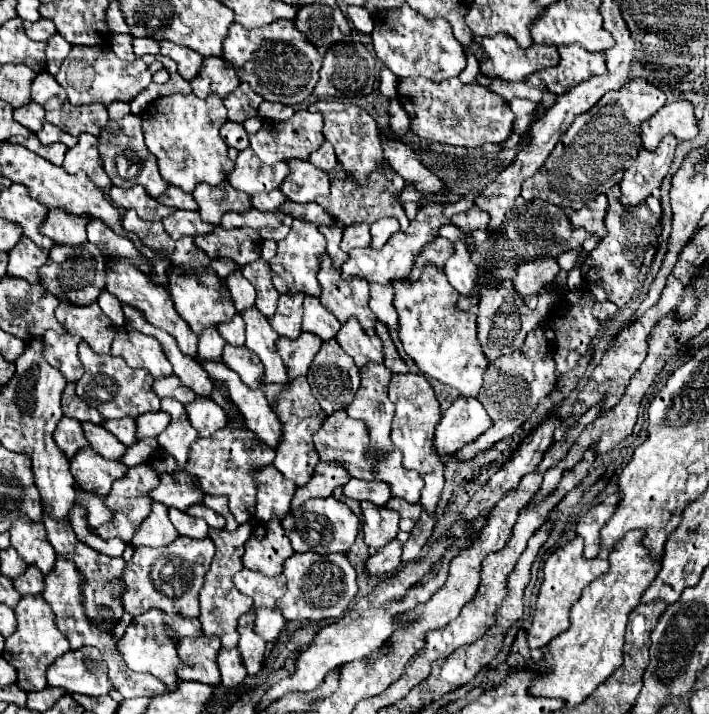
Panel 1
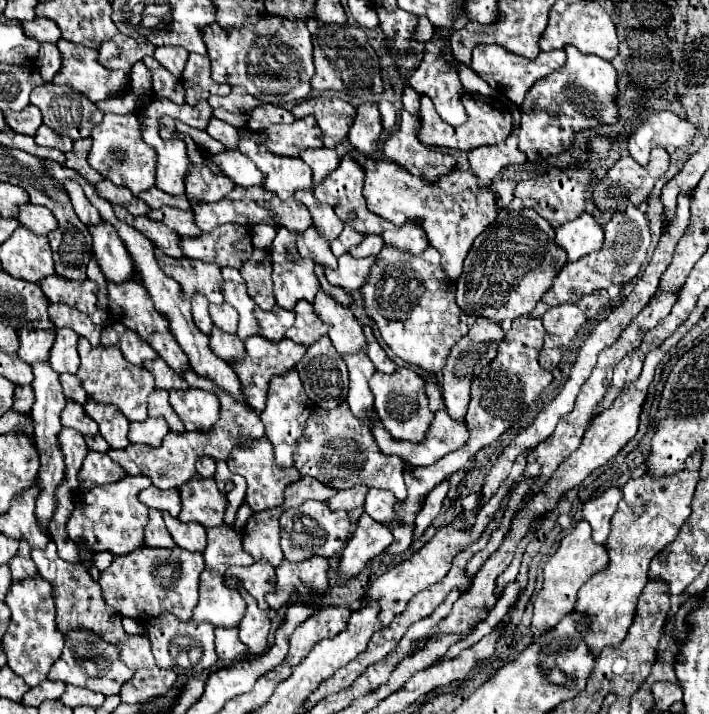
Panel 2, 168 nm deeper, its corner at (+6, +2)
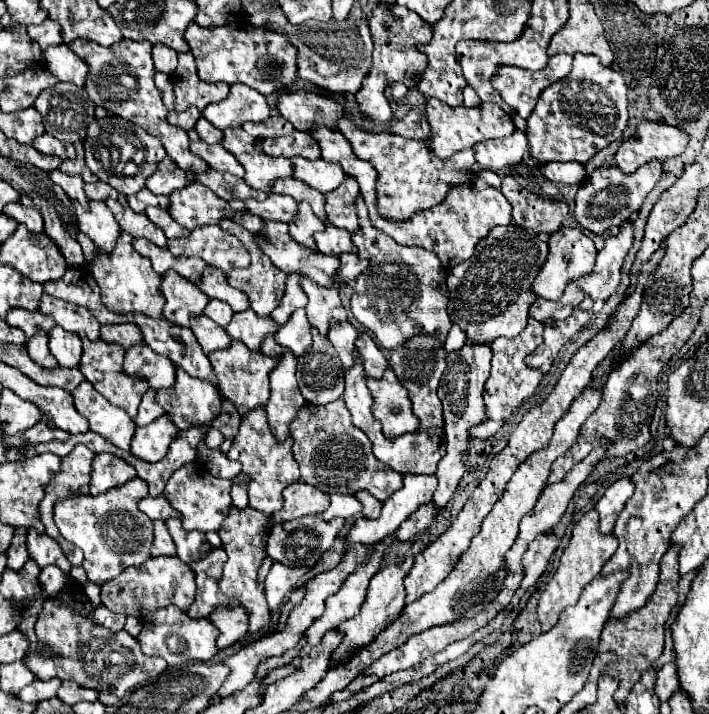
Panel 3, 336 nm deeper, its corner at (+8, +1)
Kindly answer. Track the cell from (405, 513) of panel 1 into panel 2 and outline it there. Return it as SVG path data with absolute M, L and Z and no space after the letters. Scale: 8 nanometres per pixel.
M368 489L364 511L378 523L392 523L392 503L398 503L392 491Z

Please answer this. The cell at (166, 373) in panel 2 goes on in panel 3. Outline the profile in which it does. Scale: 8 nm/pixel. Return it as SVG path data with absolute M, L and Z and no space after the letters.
M138 344L126 352L124 372L130 376L142 376L148 380L150 388L170 388L176 380L176 368L166 356L156 354L146 344Z

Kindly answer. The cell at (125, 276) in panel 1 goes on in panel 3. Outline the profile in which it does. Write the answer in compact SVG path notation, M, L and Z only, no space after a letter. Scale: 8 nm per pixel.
M74 202L74 206L80 232L84 232L100 252L112 252L122 230L118 228L118 222L106 204L90 202L90 210L84 210L78 202Z

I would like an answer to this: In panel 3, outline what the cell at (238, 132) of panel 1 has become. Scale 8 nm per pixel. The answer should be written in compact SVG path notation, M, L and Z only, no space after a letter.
M200 118L196 124L196 132L206 144L222 144L222 130L214 128L206 118Z

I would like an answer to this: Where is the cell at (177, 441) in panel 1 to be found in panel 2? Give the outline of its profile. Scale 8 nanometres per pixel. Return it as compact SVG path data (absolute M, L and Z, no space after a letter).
M154 389L150 393L150 397L148 397L148 415L150 417L164 417L172 431L184 433L184 427L182 427L178 415L172 411L172 405L168 403L168 391Z

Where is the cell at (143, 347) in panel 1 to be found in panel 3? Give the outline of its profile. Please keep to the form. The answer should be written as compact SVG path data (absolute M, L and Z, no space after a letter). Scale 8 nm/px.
M106 324L100 328L100 338L104 342L116 342L124 350L130 350L136 344L144 344L142 330L136 324Z

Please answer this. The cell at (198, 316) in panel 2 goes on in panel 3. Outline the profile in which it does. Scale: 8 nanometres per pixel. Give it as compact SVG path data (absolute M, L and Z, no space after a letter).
M166 272L162 280L162 294L166 298L164 316L174 324L190 326L190 316L202 314L208 304L208 296L184 276Z

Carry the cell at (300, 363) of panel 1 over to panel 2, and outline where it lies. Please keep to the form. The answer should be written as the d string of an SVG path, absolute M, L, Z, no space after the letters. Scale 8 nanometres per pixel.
M260 335L256 337L248 337L246 339L246 353L240 361L230 361L234 373L240 379L240 389L246 397L246 403L250 409L254 409L258 415L264 411L264 403L266 403L266 393L268 393L268 383L272 379L272 375L282 375L288 369L292 369L302 355L306 353L304 347L300 347L300 343L292 343L290 339L282 339L276 343L268 343L268 339L260 339Z

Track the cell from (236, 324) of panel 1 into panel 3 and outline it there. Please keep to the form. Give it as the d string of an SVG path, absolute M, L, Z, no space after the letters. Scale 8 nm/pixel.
M210 300L208 306L204 308L204 316L212 318L212 320L214 320L216 324L220 324L220 326L226 326L226 324L230 324L234 312L232 312L232 308L230 308L228 304L224 304L222 300Z

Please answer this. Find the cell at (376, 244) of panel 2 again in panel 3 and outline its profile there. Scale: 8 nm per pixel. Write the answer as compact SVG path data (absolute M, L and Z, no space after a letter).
M354 252L342 254L342 256L340 256L340 262L342 262L342 266L338 268L338 278L344 280L344 282L356 280L356 276L362 274L362 272L370 266L368 260L362 260L362 258L360 258L358 254L354 254Z

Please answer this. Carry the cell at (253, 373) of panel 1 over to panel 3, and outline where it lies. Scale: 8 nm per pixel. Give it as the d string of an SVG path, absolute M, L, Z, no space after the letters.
M204 314L192 316L192 318L194 318L194 320L192 320L190 328L192 328L192 332L194 332L198 344L202 346L202 350L204 350L206 354L230 346L232 340L230 340L228 332L226 332L222 326L218 326L214 320L206 318Z

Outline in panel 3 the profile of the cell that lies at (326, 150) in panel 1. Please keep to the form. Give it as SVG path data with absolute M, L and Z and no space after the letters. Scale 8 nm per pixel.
M302 156L292 158L294 164L294 178L306 182L308 186L316 188L318 192L326 194L332 188L338 188L338 184L344 178L342 168L338 164L330 164L328 160L302 160Z

